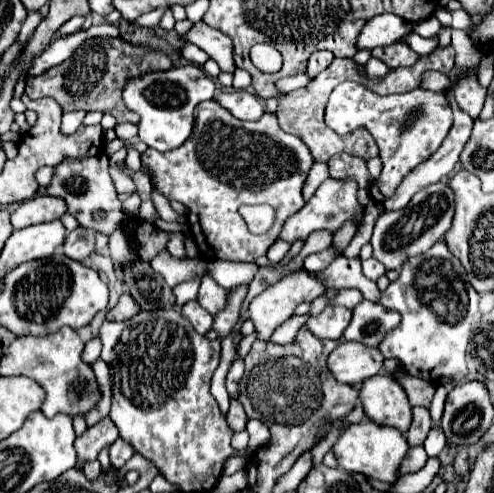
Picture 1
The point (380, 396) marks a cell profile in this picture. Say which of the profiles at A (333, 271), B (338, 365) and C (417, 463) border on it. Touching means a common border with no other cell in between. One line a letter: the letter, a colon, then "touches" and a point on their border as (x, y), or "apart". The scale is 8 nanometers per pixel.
A: apart
B: touches (371, 376)
C: apart

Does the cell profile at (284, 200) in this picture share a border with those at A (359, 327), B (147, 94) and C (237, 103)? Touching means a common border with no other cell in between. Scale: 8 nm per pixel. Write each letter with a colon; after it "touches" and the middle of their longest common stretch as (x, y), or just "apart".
A: apart
B: touches (190, 133)
C: touches (235, 116)

